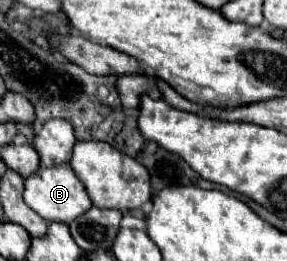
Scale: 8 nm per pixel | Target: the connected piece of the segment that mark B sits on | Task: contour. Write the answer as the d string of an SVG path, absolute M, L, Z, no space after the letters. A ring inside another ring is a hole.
M63 164L61 168L39 168L33 176L25 178L25 202L47 222L63 222L71 224L75 218L79 218L83 212L87 212L93 202L83 188L83 182L75 176L69 164Z

